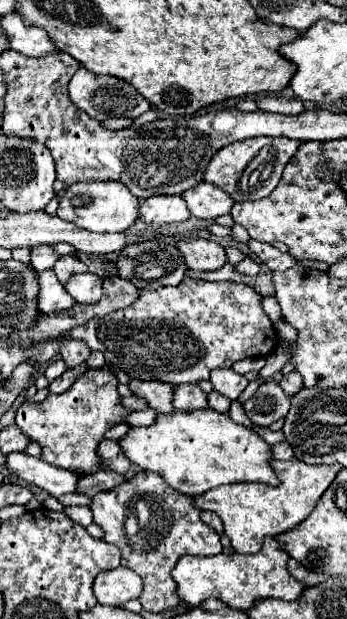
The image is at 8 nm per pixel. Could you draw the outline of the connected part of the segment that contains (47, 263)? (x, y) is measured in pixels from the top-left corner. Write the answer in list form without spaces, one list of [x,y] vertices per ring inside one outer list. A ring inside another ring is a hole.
[[[40,244],[40,246],[30,248],[30,252],[32,252],[30,264],[36,272],[52,268],[56,260],[64,254],[76,254],[76,250],[70,244]]]

